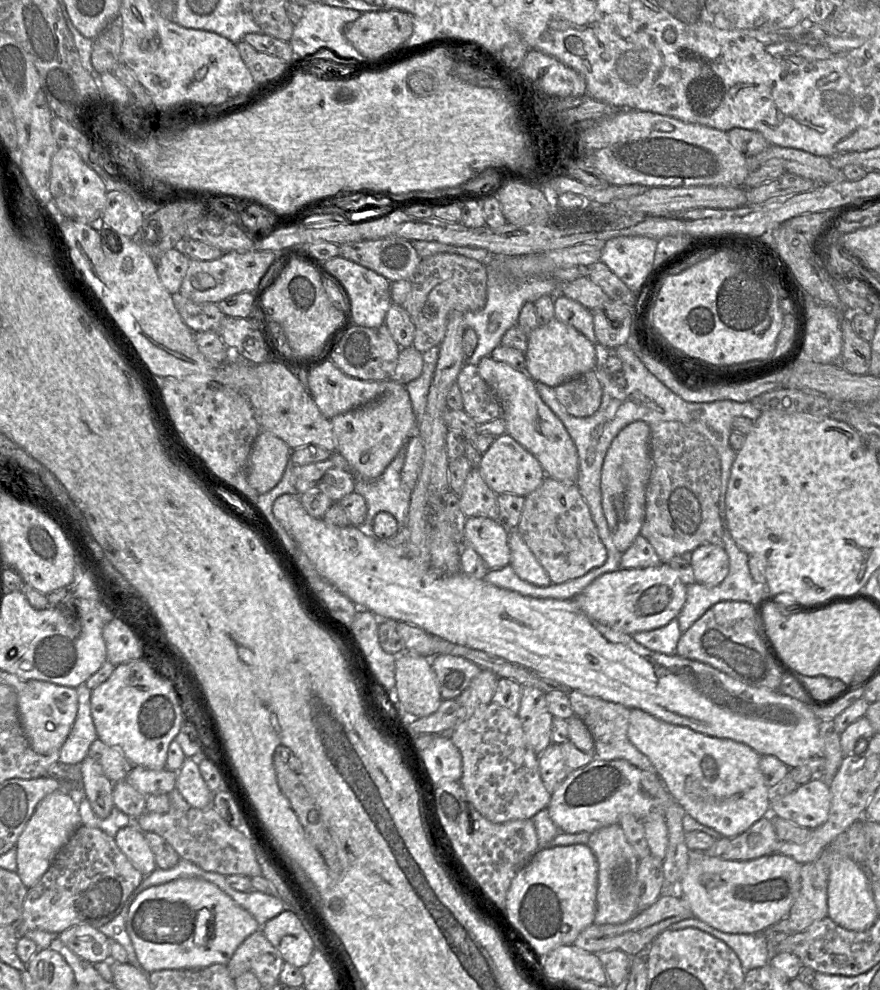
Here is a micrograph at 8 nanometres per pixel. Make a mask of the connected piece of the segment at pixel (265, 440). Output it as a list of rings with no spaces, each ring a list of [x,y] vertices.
[[[260,430],[248,458],[248,483],[259,494],[275,487],[281,480],[292,449],[269,431]]]

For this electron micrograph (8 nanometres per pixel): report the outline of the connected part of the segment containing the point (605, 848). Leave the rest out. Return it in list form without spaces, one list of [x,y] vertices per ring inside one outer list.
[[[612,824],[591,833],[587,845],[598,863],[597,907],[593,924],[622,924],[627,922],[638,913],[638,857],[626,840],[619,824]]]

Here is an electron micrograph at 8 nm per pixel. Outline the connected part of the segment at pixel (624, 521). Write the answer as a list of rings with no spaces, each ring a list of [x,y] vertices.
[[[634,421],[612,440],[601,472],[602,508],[617,550],[624,553],[640,534],[645,520],[646,488],[652,472],[650,425]]]

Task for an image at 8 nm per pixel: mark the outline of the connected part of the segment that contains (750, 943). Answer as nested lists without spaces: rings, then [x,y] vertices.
[[[694,917],[677,922],[668,929],[677,931],[685,928],[697,928],[724,942],[737,955],[744,973],[752,969],[761,968],[770,961],[770,945],[763,932],[728,934]]]

